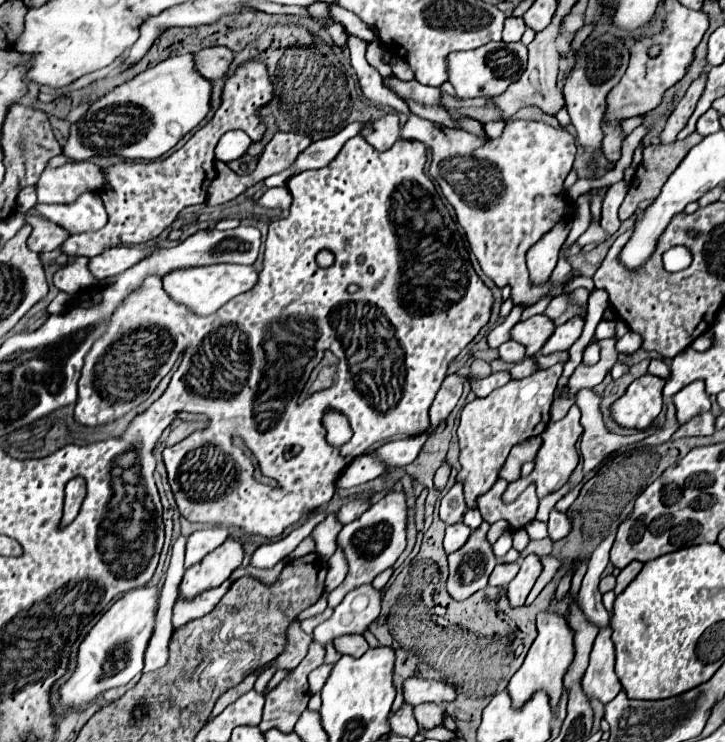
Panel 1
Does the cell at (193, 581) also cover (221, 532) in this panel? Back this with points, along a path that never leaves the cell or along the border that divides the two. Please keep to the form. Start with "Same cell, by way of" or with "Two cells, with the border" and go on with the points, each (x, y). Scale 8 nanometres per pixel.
Two cells, with the border (186, 570), (199, 563), (201, 559), (204, 559), (211, 551), (218, 549), (230, 538)

